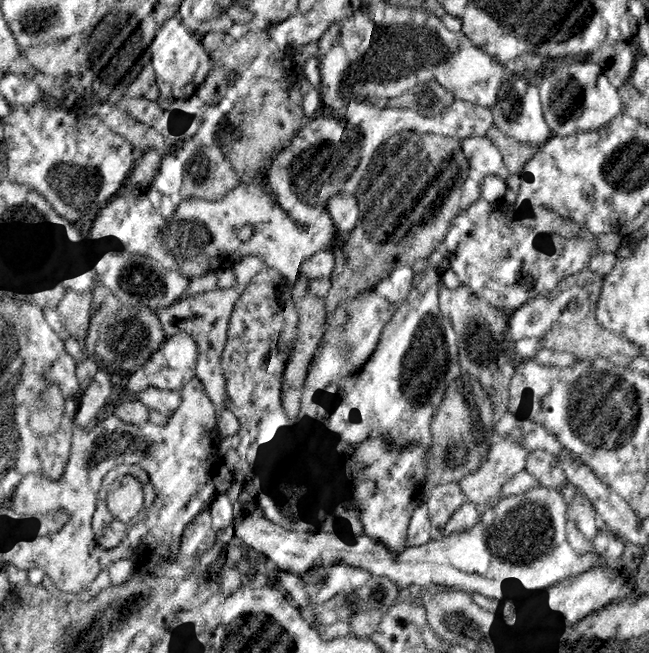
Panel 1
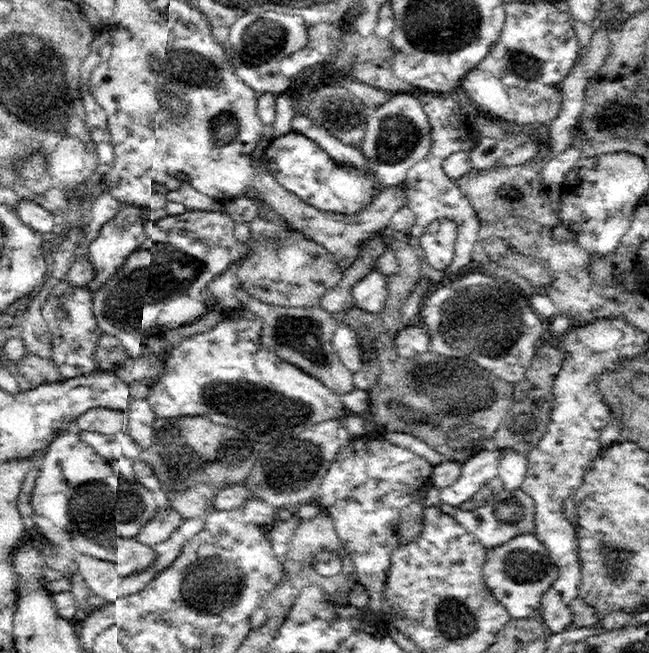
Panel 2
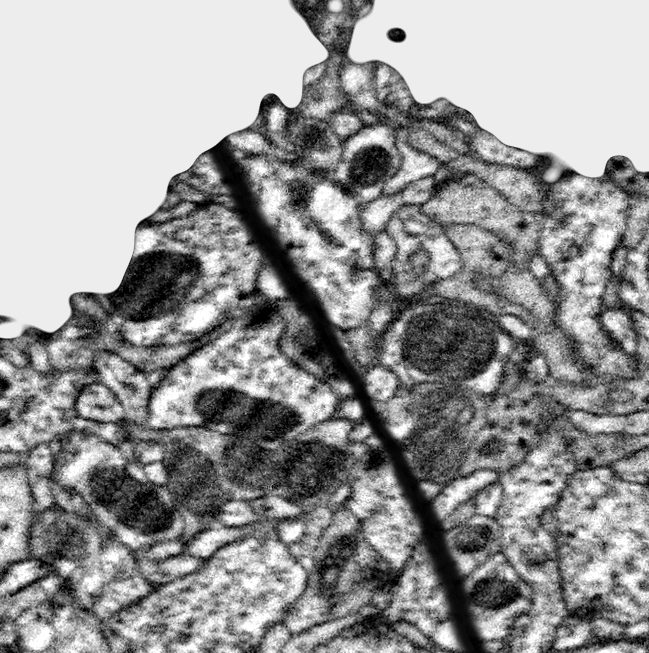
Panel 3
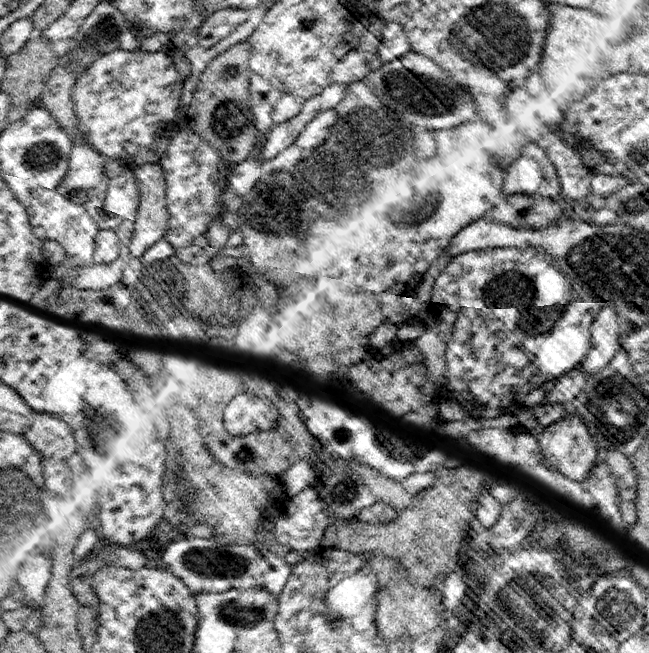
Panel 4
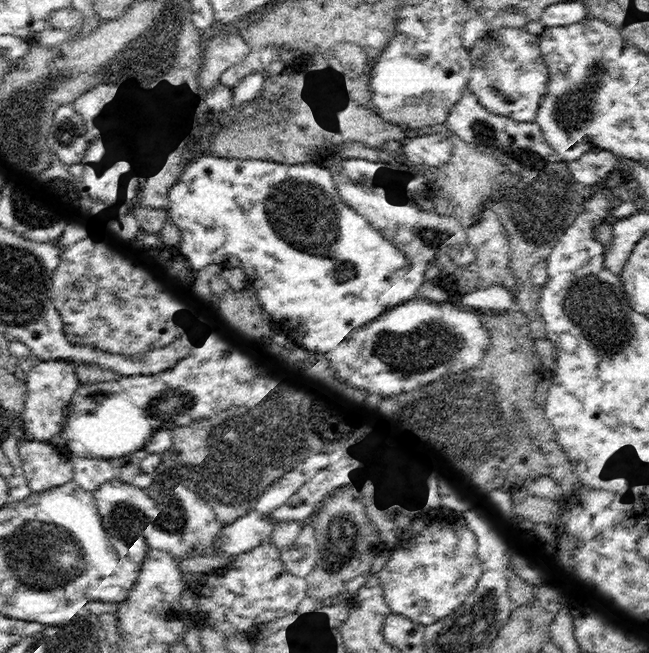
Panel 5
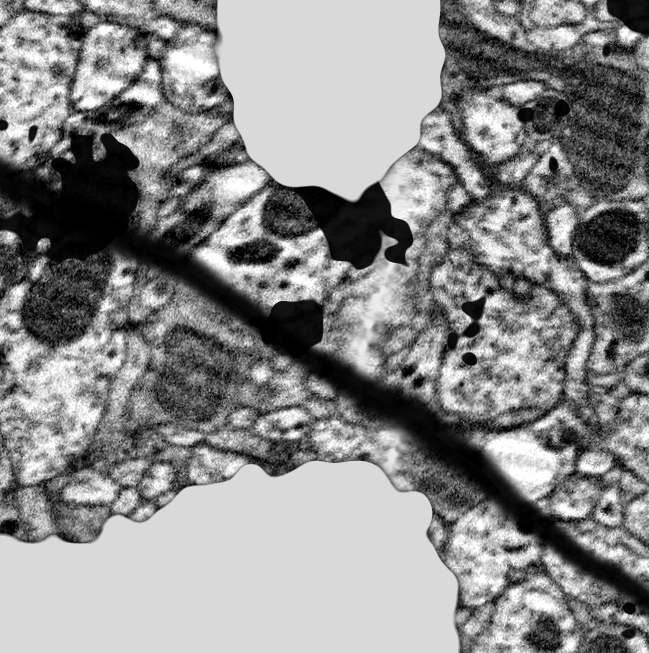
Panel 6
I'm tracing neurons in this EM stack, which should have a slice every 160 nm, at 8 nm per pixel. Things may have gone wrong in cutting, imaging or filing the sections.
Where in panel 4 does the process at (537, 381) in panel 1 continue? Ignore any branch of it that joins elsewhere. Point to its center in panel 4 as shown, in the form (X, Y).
(316, 23)

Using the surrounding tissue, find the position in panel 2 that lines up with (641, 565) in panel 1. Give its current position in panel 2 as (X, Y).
(58, 640)

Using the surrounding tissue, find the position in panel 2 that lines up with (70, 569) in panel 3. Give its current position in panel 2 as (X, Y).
(56, 589)

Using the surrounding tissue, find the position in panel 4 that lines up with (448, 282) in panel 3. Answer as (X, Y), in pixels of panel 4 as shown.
(238, 392)

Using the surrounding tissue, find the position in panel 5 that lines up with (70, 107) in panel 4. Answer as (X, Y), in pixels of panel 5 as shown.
(501, 579)

